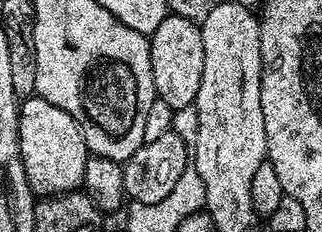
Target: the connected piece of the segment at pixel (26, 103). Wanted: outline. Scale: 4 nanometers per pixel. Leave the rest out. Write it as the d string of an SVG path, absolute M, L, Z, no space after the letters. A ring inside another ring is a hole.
M39 96L23 99L20 104L20 151L22 164L26 164L26 180L30 180L30 188L40 198L52 198L55 194L68 194L71 190L81 189L90 151L82 136L82 128L78 128L70 112L62 112L62 108Z

